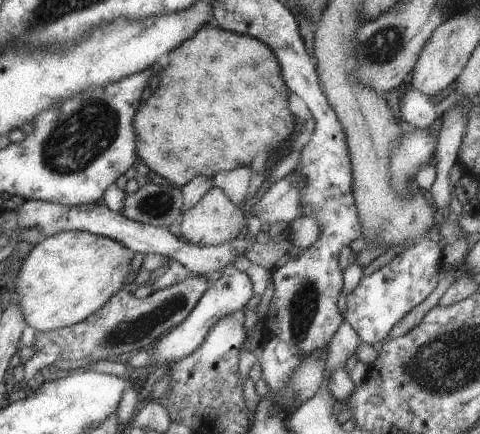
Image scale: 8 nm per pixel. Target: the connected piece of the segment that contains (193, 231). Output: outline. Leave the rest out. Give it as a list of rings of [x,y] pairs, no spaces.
[[[211,188],[200,200],[182,214],[180,226],[181,238],[190,244],[211,247],[227,243],[237,237],[245,236],[248,216],[229,200],[224,192]]]

